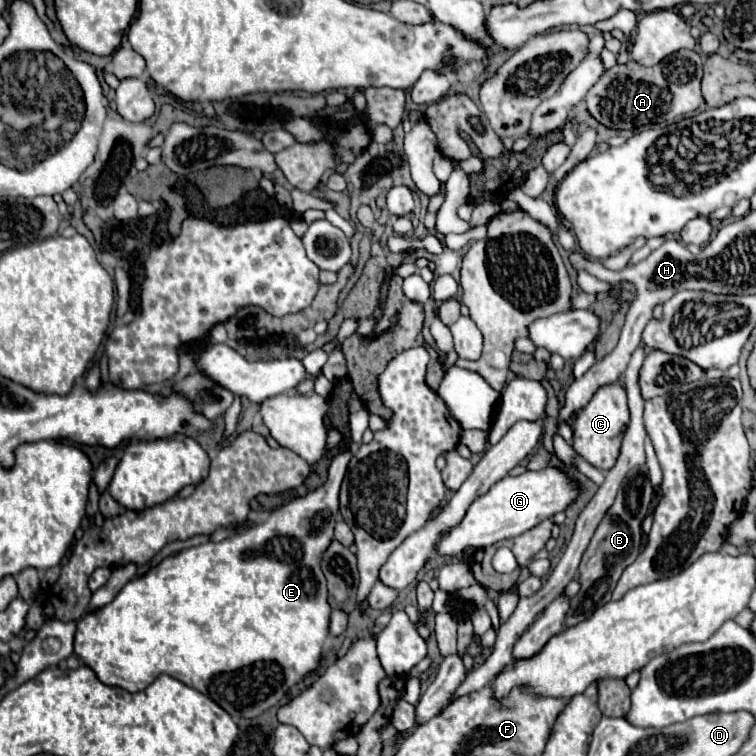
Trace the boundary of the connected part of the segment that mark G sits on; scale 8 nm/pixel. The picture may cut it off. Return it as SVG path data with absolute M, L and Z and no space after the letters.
M546 466L542 470L528 470L520 476L506 476L496 482L488 494L476 498L468 508L464 520L452 528L446 536L442 536L438 544L438 554L450 554L460 560L468 560L462 556L462 550L468 546L486 548L504 538L514 538L534 528L542 520L552 518L558 512L564 512L568 506L576 502L582 486L576 478L572 478L562 466Z

